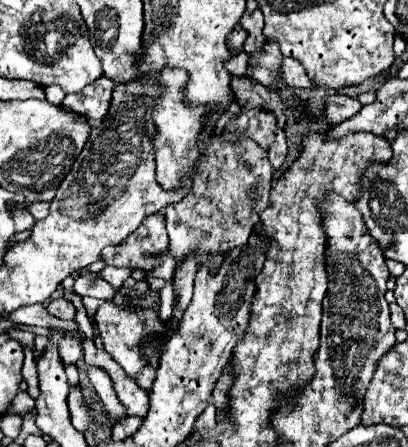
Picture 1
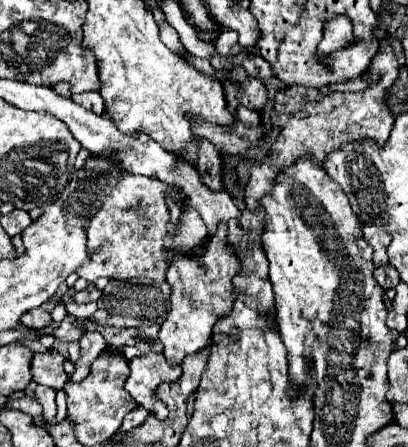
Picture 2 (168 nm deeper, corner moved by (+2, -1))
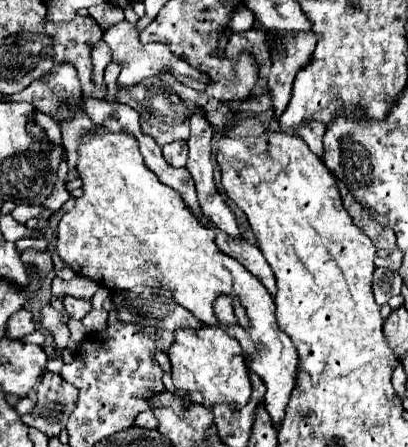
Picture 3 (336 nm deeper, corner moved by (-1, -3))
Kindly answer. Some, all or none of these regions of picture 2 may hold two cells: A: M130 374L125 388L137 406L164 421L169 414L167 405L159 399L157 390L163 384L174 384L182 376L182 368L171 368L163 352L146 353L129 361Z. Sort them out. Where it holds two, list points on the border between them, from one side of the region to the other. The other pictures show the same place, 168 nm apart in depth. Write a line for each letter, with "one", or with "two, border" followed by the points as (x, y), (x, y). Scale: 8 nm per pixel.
A: one

